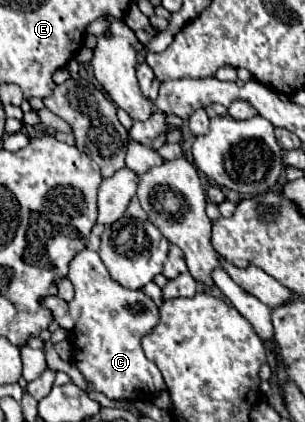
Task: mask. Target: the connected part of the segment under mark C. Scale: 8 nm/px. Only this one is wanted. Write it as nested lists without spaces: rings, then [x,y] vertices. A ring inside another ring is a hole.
[[[89,249],[69,263],[67,277],[75,287],[75,297],[69,303],[69,313],[77,321],[73,329],[73,361],[91,389],[109,399],[151,401],[157,391],[165,389],[165,381],[157,365],[145,357],[141,337],[157,325],[159,307],[141,289],[131,291],[115,283],[99,255]]]

